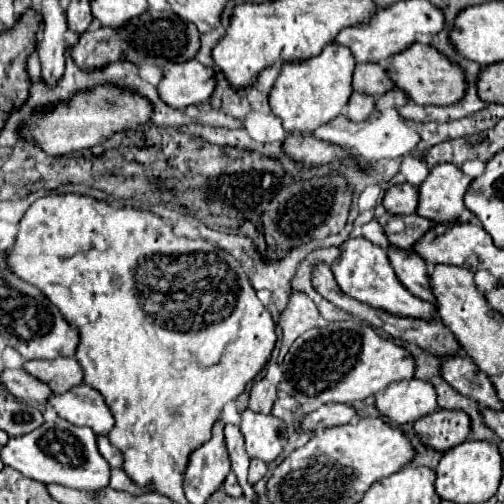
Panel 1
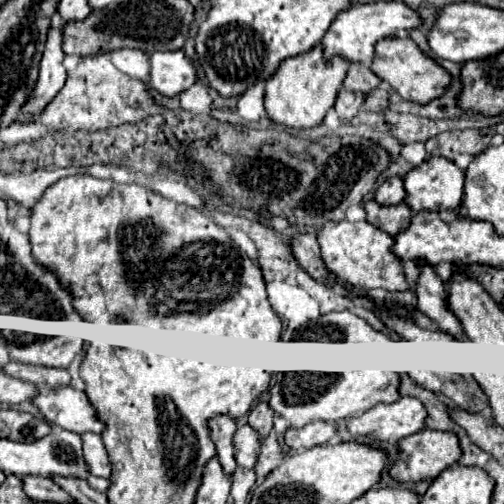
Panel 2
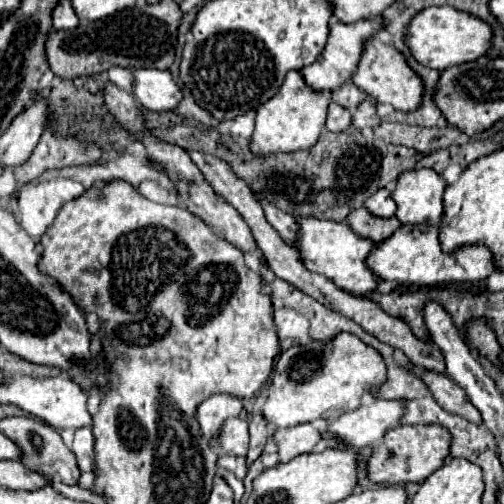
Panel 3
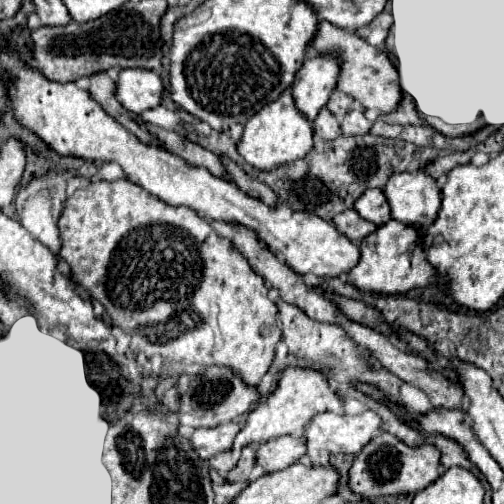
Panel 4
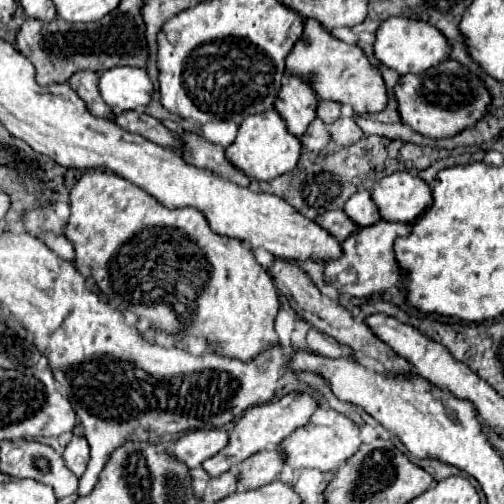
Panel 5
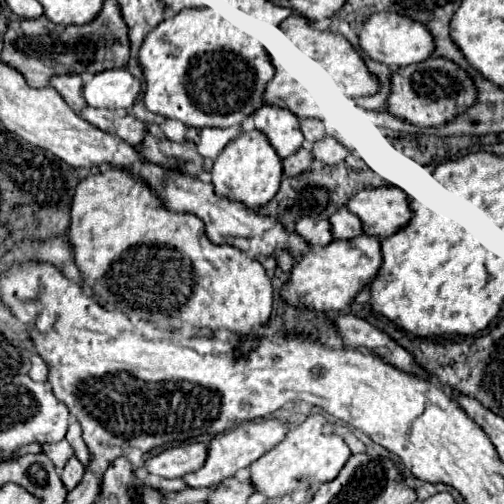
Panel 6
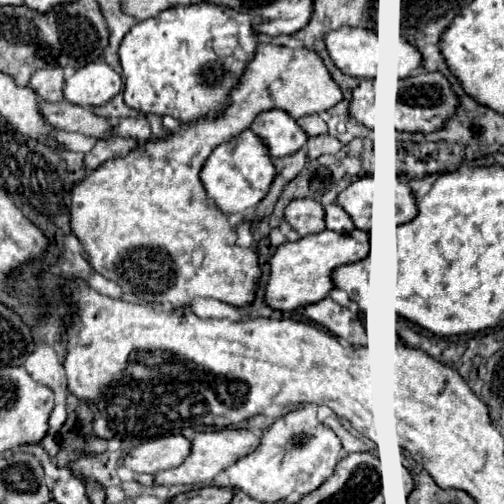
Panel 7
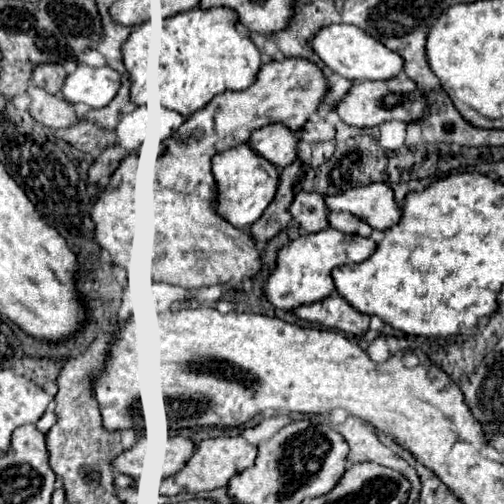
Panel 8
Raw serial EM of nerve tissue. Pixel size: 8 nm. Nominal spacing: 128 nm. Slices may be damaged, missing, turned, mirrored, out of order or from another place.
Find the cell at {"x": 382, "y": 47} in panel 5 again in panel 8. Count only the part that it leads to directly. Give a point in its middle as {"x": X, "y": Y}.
{"x": 347, "y": 50}

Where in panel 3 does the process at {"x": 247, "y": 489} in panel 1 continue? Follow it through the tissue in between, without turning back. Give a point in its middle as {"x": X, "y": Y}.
{"x": 213, "y": 413}

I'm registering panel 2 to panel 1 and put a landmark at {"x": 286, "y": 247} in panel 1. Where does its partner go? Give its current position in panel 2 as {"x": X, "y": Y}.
{"x": 287, "y": 237}

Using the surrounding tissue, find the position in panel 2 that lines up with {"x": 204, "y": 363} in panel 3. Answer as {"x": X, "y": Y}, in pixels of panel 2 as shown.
{"x": 203, "y": 376}

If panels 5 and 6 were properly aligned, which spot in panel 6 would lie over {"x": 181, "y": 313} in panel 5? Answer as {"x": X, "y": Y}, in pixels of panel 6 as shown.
{"x": 172, "y": 324}

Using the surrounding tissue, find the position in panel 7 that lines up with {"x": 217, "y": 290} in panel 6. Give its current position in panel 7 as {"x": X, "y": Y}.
{"x": 206, "y": 281}

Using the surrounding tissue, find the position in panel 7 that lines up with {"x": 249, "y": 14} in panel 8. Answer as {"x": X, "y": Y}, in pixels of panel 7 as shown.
{"x": 235, "y": 14}

